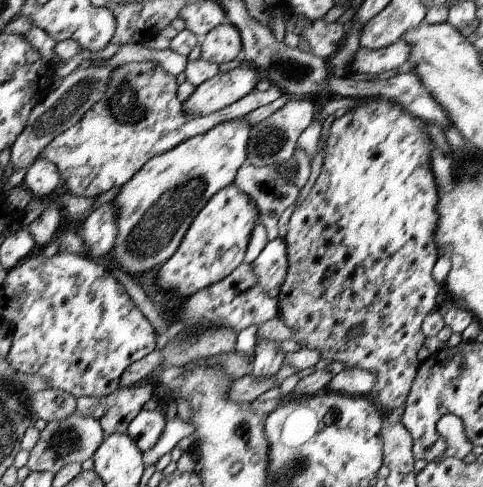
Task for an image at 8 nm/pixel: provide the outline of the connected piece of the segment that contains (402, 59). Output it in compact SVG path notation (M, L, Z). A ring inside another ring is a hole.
M399 38L394 44L378 50L359 50L350 64L350 74L382 74L400 68L410 58L410 44Z

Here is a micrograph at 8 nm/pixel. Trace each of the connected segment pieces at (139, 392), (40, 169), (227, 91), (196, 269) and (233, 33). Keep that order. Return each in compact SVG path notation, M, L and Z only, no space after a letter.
M146 380L128 388L118 387L107 397L83 396L77 399L77 411L99 419L106 438L116 432L126 434L130 421L138 416L144 404L153 398L155 387Z
M40 158L28 169L23 183L34 198L50 198L55 195L56 188L62 185L62 179L55 164Z
M246 64L227 72L218 71L182 102L184 112L190 118L212 114L250 94L259 80L258 71Z
M234 183L222 188L220 192L216 192L196 215L196 218L192 221L192 226L188 227L188 232L184 235L178 250L160 268L155 279L155 286L158 287L158 284L160 284L164 294L177 293L176 295L186 298L211 284L216 284L216 282L234 272L234 269L238 268L244 260L248 242L250 242L250 233L260 219L260 210L258 210L257 204L252 202L252 199Z
M224 21L212 28L203 38L201 58L217 65L238 59L242 52L242 39L239 30L230 22Z

